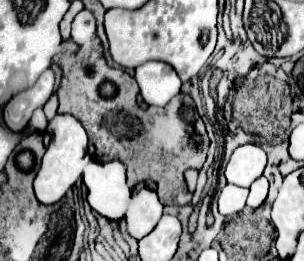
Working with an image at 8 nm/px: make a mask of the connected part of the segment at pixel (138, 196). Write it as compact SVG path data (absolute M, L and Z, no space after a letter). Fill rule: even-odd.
M138 188L132 194L132 200L128 204L126 212L126 222L128 222L128 232L140 240L146 234L152 232L152 228L158 224L162 216L162 202L158 200L156 192L148 188Z

